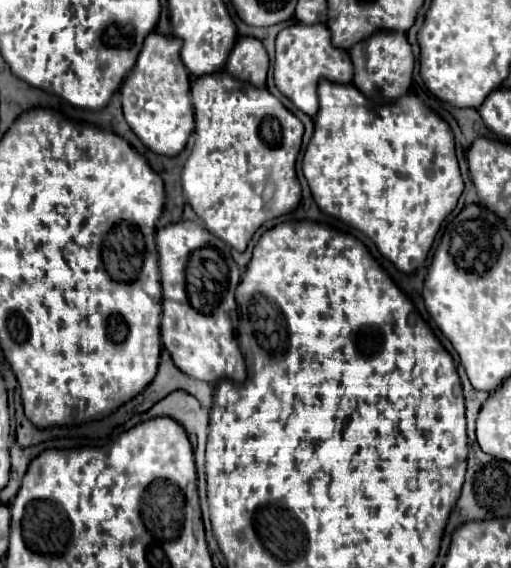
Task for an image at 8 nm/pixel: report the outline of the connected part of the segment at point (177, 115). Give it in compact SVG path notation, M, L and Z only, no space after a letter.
M150 33L138 55L138 61L126 77L122 93L122 109L130 129L154 153L174 157L178 155L194 131L194 109L190 101L190 77L180 59L182 41Z

